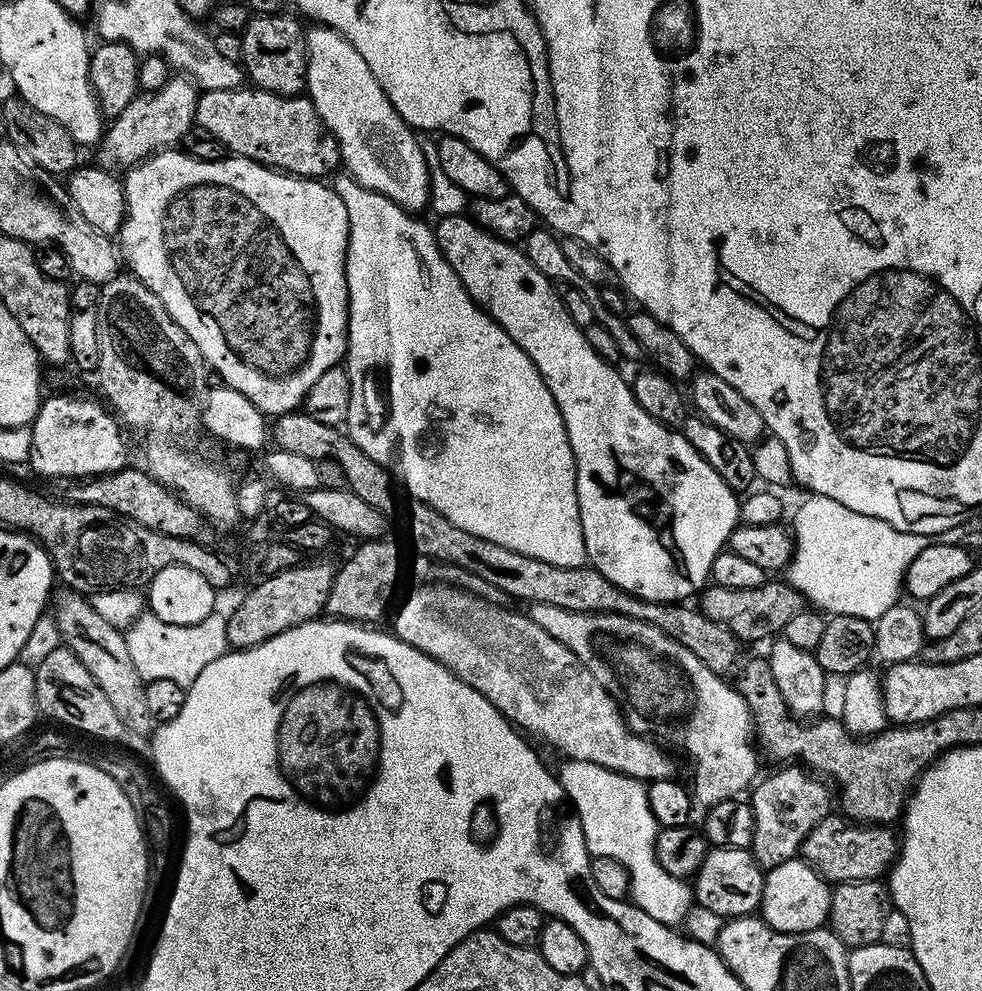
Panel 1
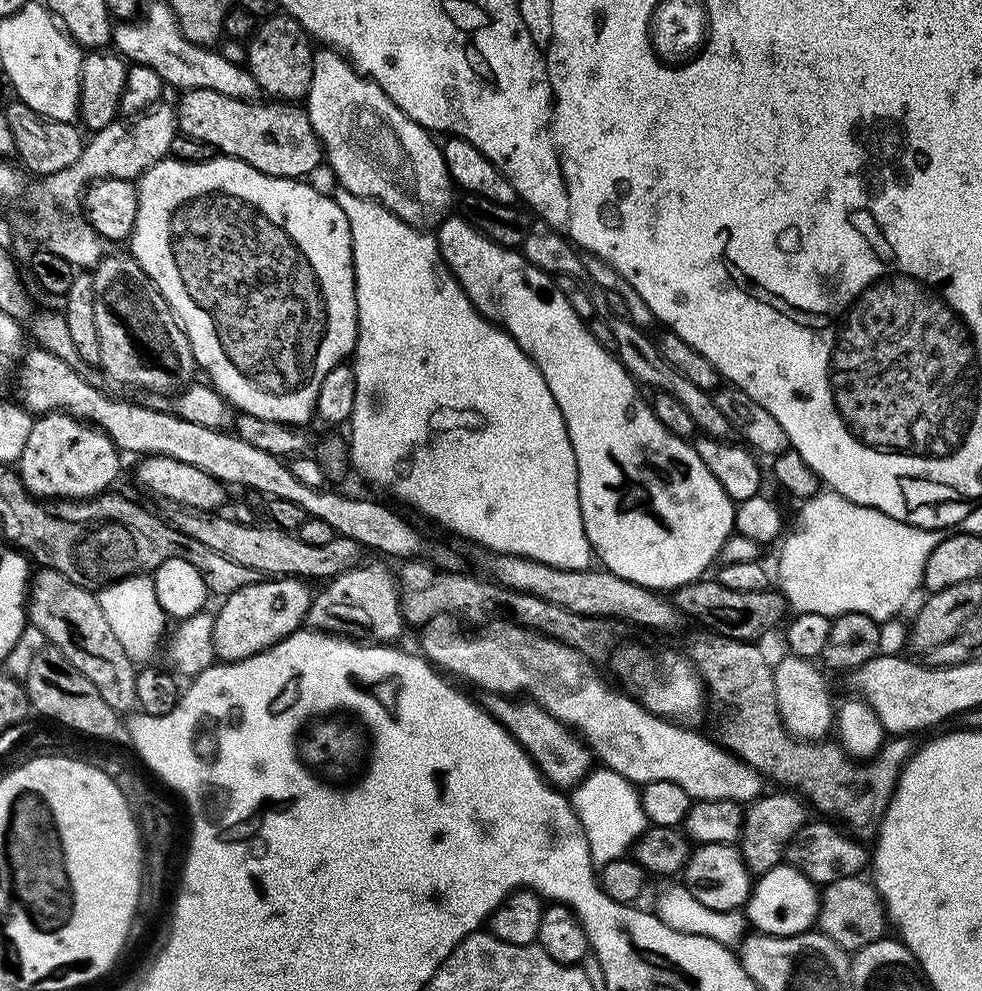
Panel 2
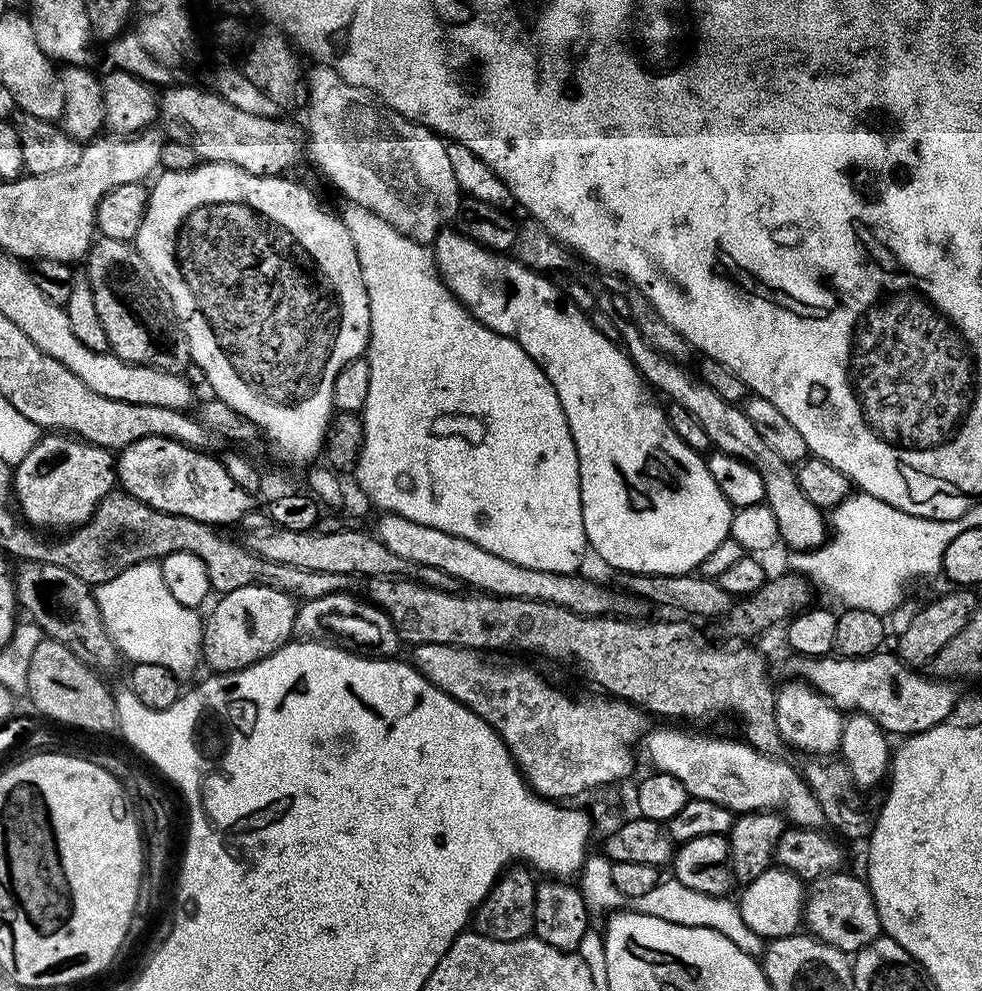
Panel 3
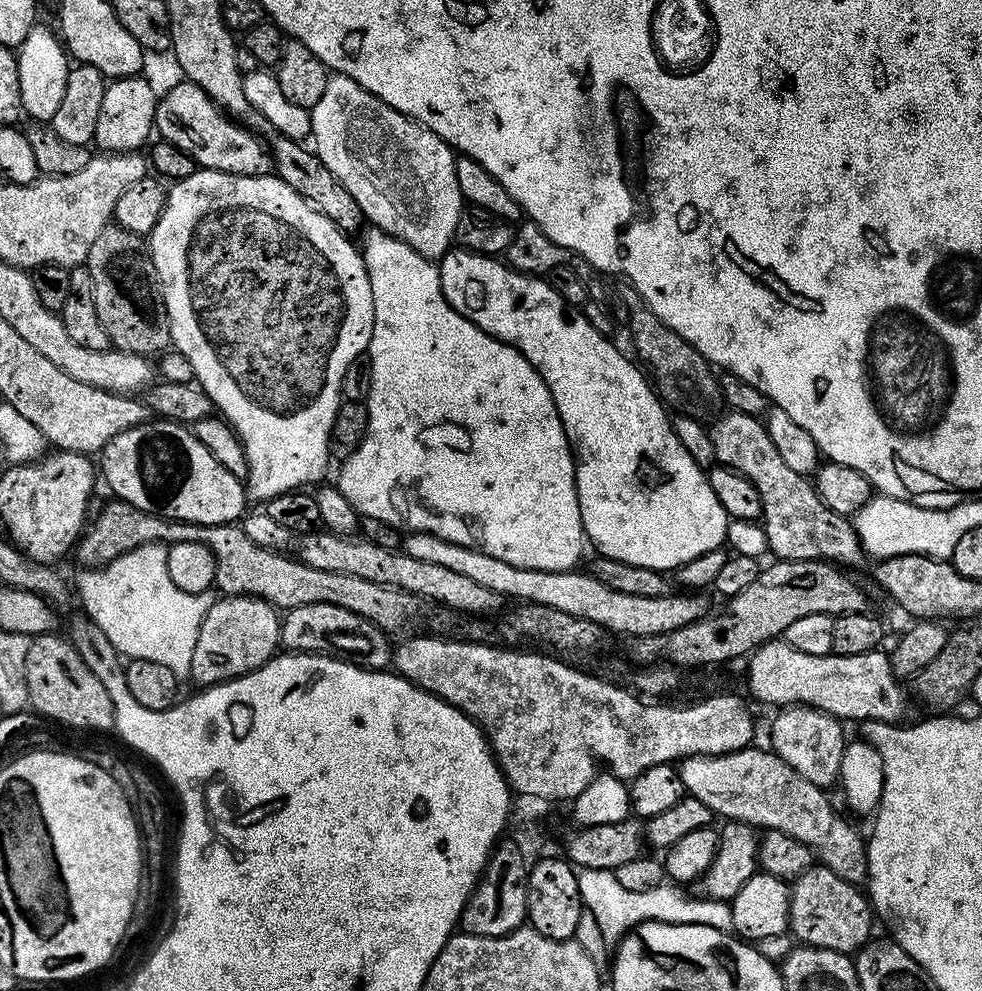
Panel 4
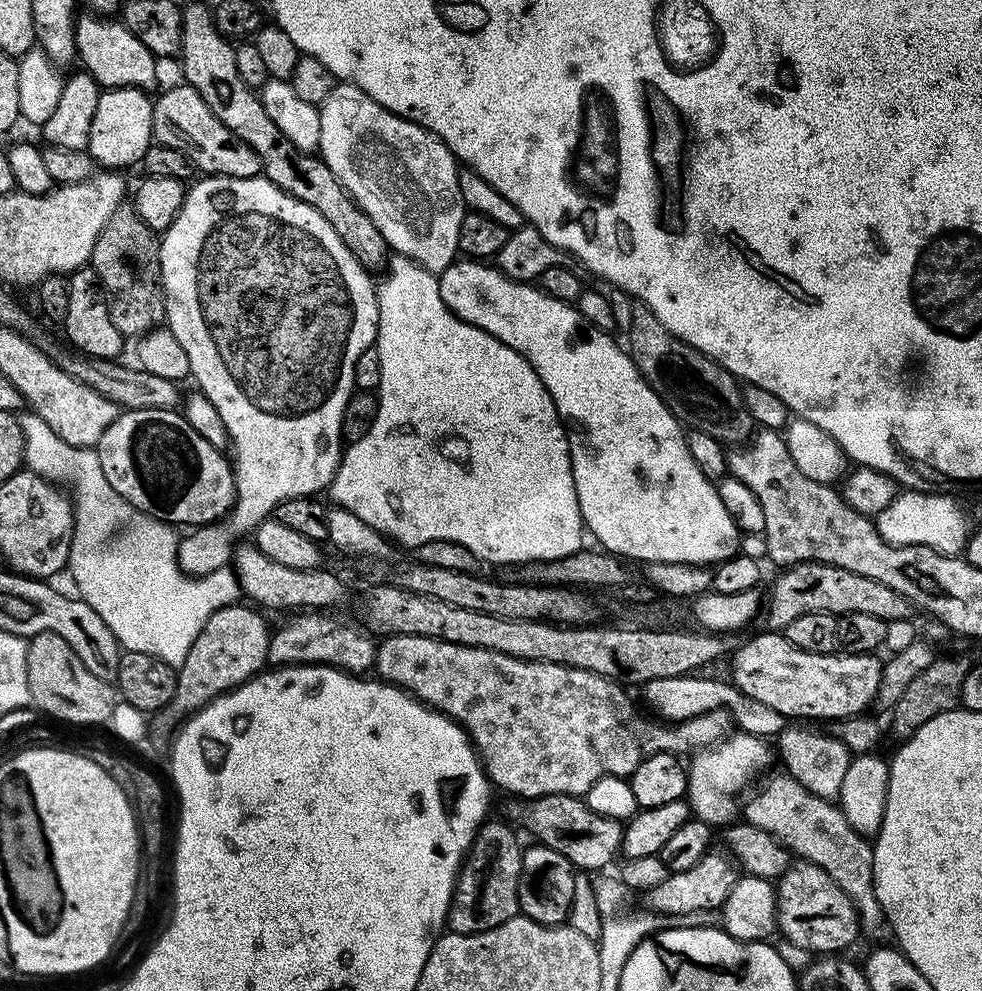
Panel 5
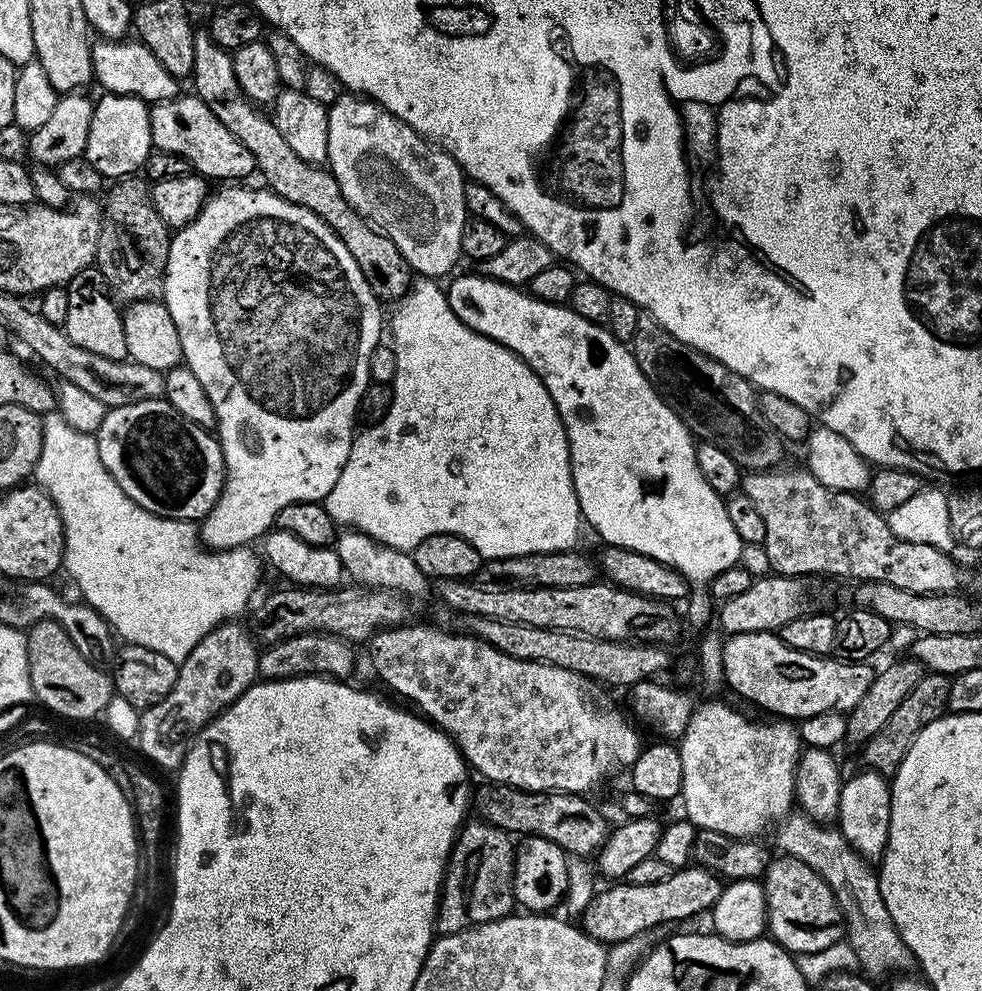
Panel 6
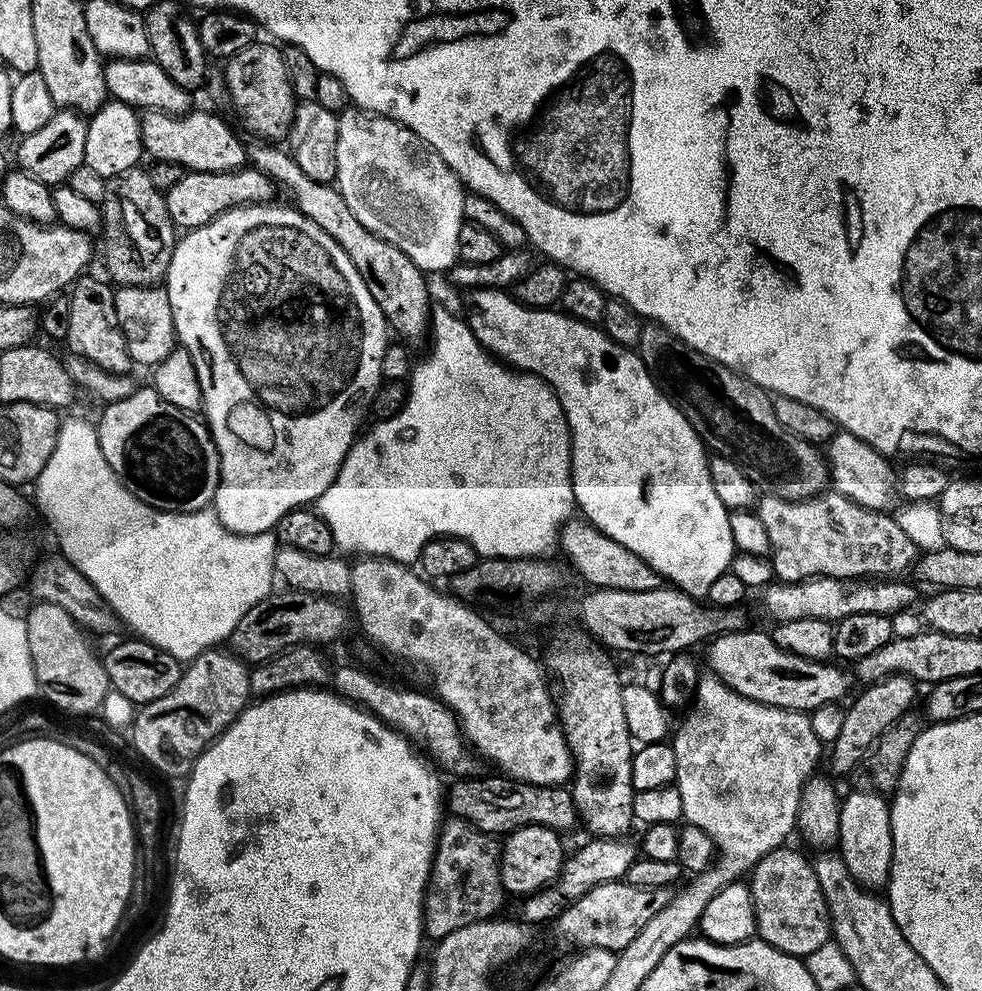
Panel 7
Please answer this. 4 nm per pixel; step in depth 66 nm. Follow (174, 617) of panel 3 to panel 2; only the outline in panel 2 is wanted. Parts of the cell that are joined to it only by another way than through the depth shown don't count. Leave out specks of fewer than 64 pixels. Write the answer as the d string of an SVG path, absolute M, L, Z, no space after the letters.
M131 576L125 580L117 580L116 583L99 589L98 595L102 614L106 614L106 622L110 622L118 642L122 642L122 650L126 650L126 654L134 662L151 661L148 659L155 654L160 639L161 642L165 639L166 623L164 611L158 602L158 594L154 590L152 576Z

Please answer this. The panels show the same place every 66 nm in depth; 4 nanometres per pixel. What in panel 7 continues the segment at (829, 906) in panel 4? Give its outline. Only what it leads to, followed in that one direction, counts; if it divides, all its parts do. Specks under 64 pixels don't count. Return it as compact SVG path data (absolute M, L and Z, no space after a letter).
M781 846L768 852L751 868L750 887L759 939L786 954L803 958L821 948L832 936L832 919L828 913L828 903L822 894L822 886L818 886L818 878L812 869L812 860L788 847Z

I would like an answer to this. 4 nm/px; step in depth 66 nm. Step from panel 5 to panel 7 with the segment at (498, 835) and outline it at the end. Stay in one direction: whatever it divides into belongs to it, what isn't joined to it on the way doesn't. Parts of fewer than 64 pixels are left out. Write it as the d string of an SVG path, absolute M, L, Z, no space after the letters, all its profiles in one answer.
M448 818L443 821L440 829L440 835L436 837L436 853L432 859L432 869L428 875L428 888L424 892L424 934L425 937L432 942L438 942L442 938L446 938L446 934L454 934L454 930L462 930L462 926L470 926L474 922L479 920L490 920L497 915L496 912L506 899L506 893L502 886L502 878L500 877L500 844L497 843L489 833L480 832L473 826L473 824L467 824L465 820L458 820L455 818Z

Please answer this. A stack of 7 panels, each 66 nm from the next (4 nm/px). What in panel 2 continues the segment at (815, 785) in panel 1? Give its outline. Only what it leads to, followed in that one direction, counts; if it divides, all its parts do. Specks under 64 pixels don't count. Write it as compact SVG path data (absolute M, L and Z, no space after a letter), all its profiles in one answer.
M776 791L780 792L772 792L769 796L767 794L757 796L744 808L742 851L744 865L747 866L753 877L766 874L770 870L774 870L774 866L782 863L788 843L810 819L809 805L795 791Z

